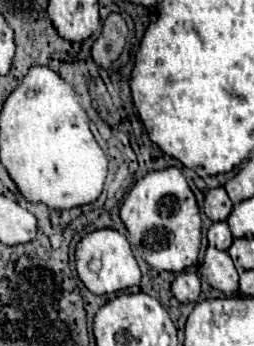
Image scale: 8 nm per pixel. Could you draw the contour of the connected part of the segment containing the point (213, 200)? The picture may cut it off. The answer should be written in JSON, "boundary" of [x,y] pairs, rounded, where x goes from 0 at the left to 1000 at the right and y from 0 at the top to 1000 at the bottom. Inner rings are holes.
{"boundary":[[[839,543],[807,561],[807,584],[799,584],[799,607],[807,618],[839,636],[839,642],[870,642],[902,624],[917,590],[886,555],[886,543]]]}

